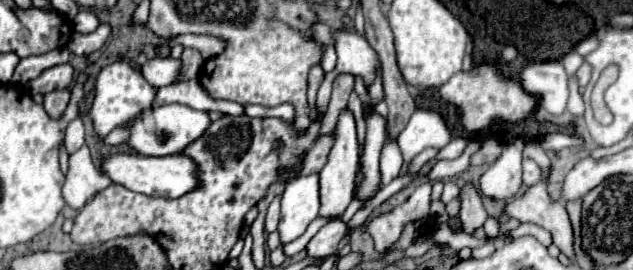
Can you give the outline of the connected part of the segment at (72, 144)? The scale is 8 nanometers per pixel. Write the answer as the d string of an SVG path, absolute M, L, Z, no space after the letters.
M76 117L74 121L68 123L64 141L66 141L66 149L68 149L68 153L74 153L76 149L80 149L80 147L84 145L84 123L82 123L80 117Z

